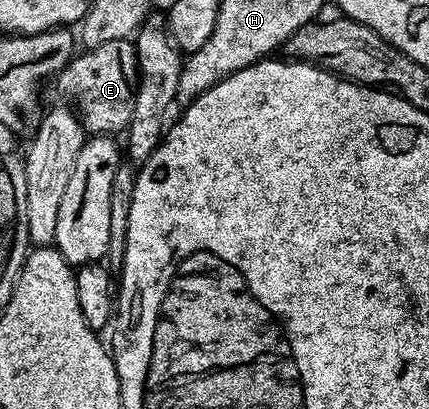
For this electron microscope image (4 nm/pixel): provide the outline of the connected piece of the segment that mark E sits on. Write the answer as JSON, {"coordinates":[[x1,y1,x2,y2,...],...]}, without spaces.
{"coordinates":[[130,40,103,43,101,47,80,52,72,57,69,64,59,74,59,89,67,97,75,100,79,108,78,120,83,122,84,130,91,135,119,135,126,130,133,115,135,89,139,85,139,60,135,54,135,46]]}

